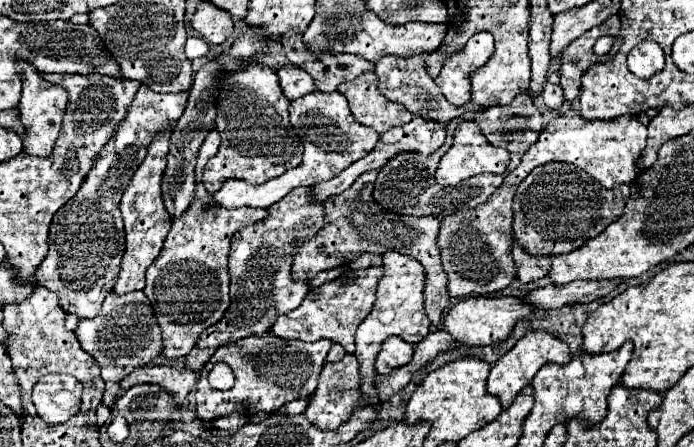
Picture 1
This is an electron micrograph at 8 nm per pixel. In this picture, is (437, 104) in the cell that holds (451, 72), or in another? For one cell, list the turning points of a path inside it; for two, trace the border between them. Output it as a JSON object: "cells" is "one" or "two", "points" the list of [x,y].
{"cells":"two","points":[[434,79],[444,98],[454,104],[454,106],[463,106],[471,101]]}

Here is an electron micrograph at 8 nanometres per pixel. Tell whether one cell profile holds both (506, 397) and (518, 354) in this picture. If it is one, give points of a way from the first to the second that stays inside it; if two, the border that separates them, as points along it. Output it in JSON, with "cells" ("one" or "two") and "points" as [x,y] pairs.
{"cells":"one","points":[[504,387]]}

